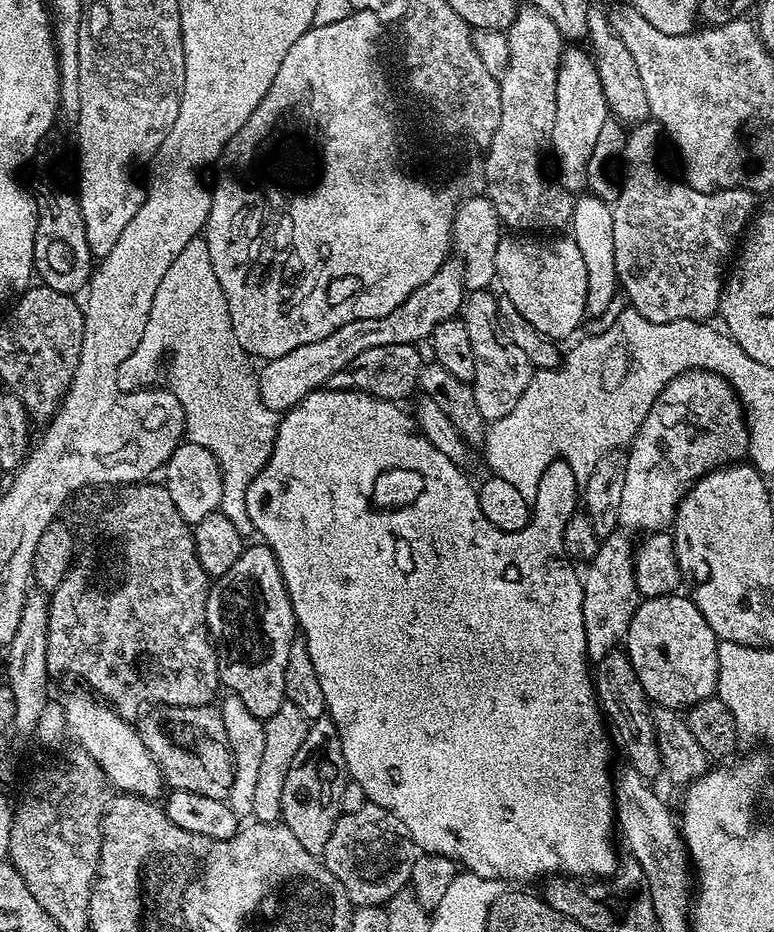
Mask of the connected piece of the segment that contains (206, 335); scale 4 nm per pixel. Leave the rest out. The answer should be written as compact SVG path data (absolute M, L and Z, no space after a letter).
M197 238L186 242L186 250L182 250L182 254L170 262L170 270L162 274L146 318L146 330L142 330L142 342L134 346L134 354L130 354L130 358L126 358L126 362L122 362L116 371L118 390L134 392L155 385L156 368L163 366L164 356L168 359L168 365L164 368L163 383L170 386L182 406L187 439L210 450L220 467L222 498L219 511L224 512L230 522L234 522L241 536L251 537L254 529L246 510L246 490L272 457L281 417L264 405L264 399L260 396L260 377L255 371L252 373L253 361L246 355L234 334L226 294L222 294L218 274L214 274L214 266L210 262L207 239Z

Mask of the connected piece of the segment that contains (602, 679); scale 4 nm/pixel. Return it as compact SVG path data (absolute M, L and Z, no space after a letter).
M615 648L596 664L594 690L600 699L603 713L610 720L612 718L618 728L620 738L624 744L624 750L628 756L627 763L629 767L634 768L640 776L649 782L654 782L657 777L660 778L663 775L664 767L662 766L661 750L658 748L657 735L654 734L652 706L645 691L642 690L641 683L638 682L637 675L634 674L633 664L625 651Z

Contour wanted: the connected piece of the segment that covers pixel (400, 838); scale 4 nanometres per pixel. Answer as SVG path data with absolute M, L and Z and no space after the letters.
M367 802L362 810L337 818L322 859L330 874L342 882L353 905L384 906L392 896L409 887L417 855L418 849L406 826L382 806Z

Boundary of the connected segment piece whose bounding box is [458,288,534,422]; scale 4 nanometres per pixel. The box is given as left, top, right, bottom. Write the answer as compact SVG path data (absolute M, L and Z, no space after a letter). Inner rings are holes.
M489 289L468 292L464 297L464 306L458 316L466 326L466 334L470 334L470 346L474 346L474 362L476 378L472 384L474 399L478 401L478 410L486 422L506 418L514 406L518 406L518 398L526 390L534 371L530 358L518 350L518 346L509 344L502 335L500 324L500 300L492 297Z

